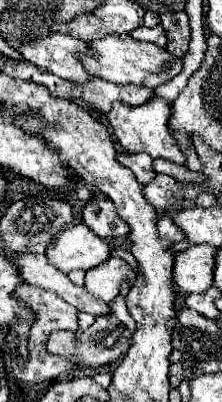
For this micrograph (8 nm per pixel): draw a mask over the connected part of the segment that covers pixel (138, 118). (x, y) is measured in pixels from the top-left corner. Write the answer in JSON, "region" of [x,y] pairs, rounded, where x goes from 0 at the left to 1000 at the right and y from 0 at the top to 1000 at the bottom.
{"region":[[[694,239],[694,249],[676,249],[667,259],[640,264],[577,264],[550,254],[505,259],[505,274],[477,284],[523,348],[541,353],[541,363],[586,378],[586,383],[631,383],[658,378],[685,393],[748,393],[775,398],[784,408],[838,408],[829,383],[811,378],[793,348],[775,343],[766,323],[757,323],[757,299],[766,299],[766,264],[748,249]]]}

